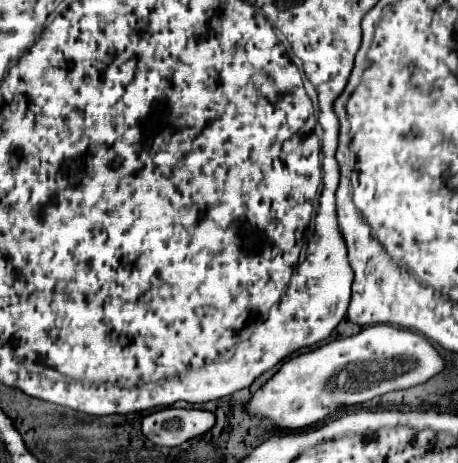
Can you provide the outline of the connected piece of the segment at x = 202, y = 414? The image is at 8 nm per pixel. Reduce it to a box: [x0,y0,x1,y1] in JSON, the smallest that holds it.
[142,407,216,447]

